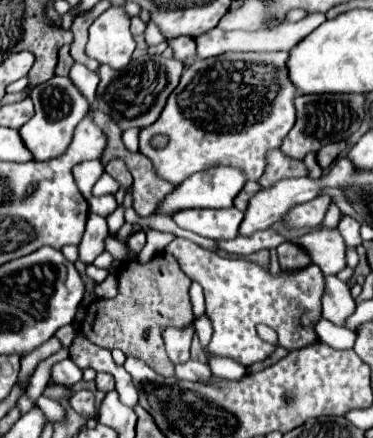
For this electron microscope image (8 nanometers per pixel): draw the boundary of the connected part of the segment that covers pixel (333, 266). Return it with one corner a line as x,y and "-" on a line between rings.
316,228
306,236
300,236
296,242
310,254
312,262
318,264
326,276
338,274
346,268
346,246
338,230

